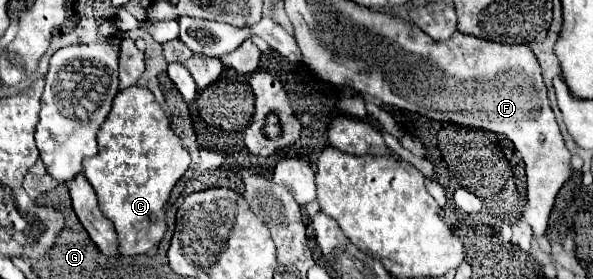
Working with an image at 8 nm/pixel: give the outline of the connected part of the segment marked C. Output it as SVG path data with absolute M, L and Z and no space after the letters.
M143 87L119 91L105 123L97 133L99 153L83 161L83 175L97 193L99 209L113 221L119 253L143 255L159 245L165 233L165 203L175 183L189 169L189 153L169 127L153 93Z

